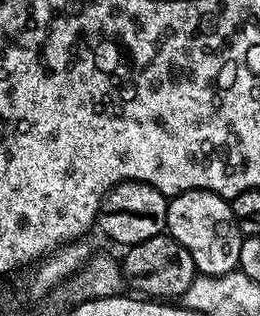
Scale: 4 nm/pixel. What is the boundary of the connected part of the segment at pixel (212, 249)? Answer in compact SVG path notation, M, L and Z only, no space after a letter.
M186 190L171 197L168 202L167 235L173 236L179 244L190 250L194 258L197 273L205 276L221 276L227 272L237 271L240 263L240 241L242 239L238 226L234 222L231 203L225 197L206 190Z

